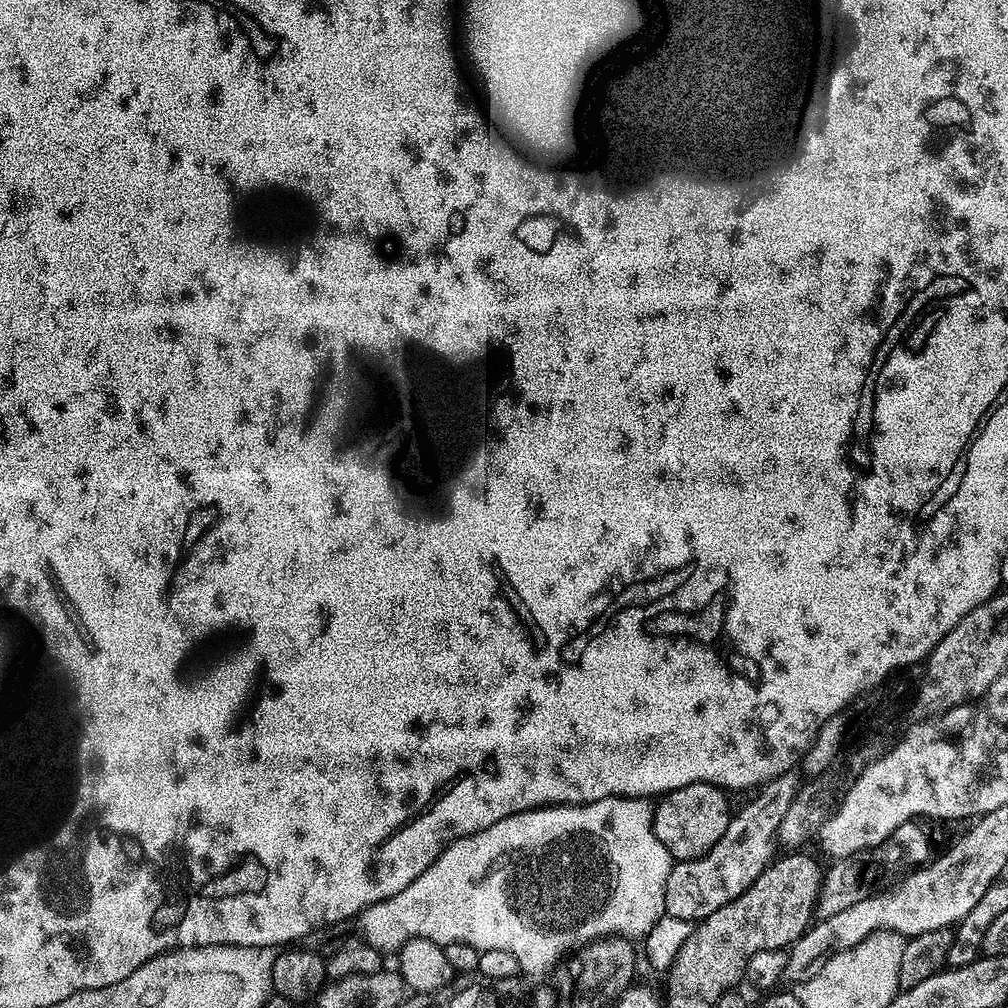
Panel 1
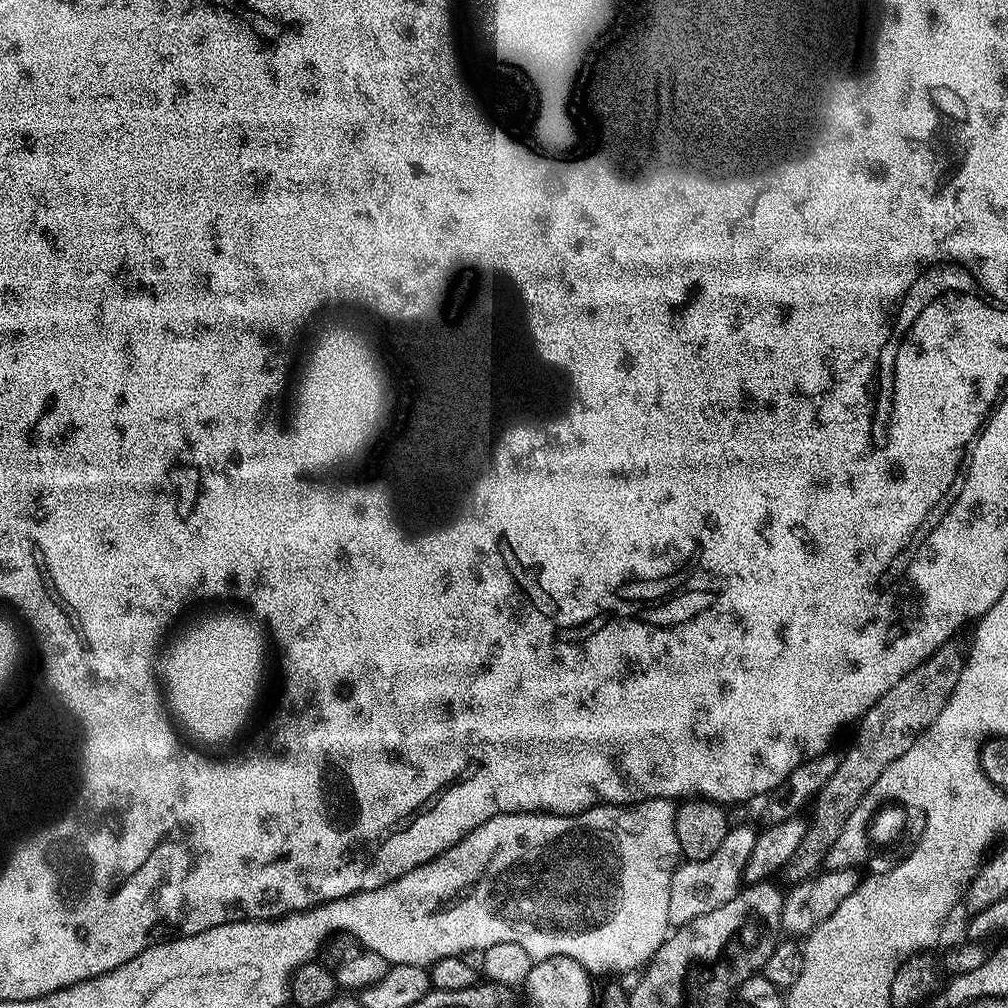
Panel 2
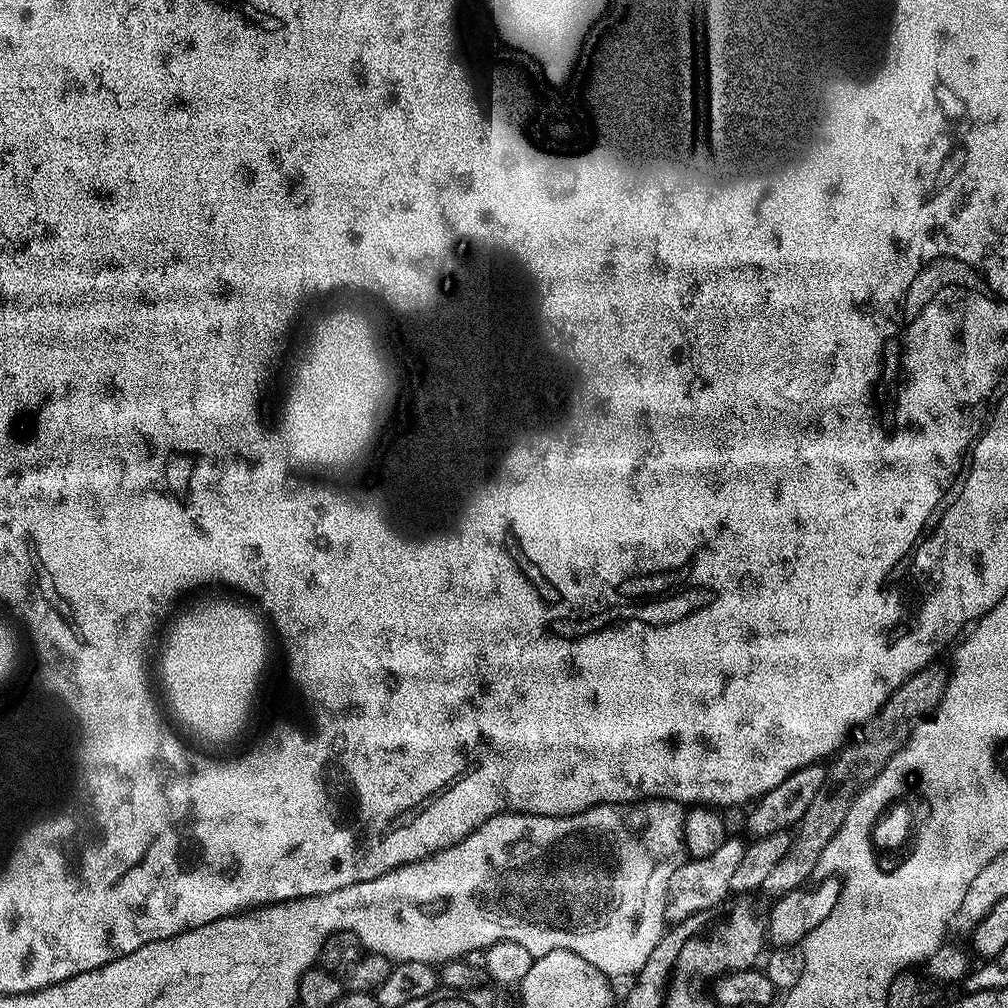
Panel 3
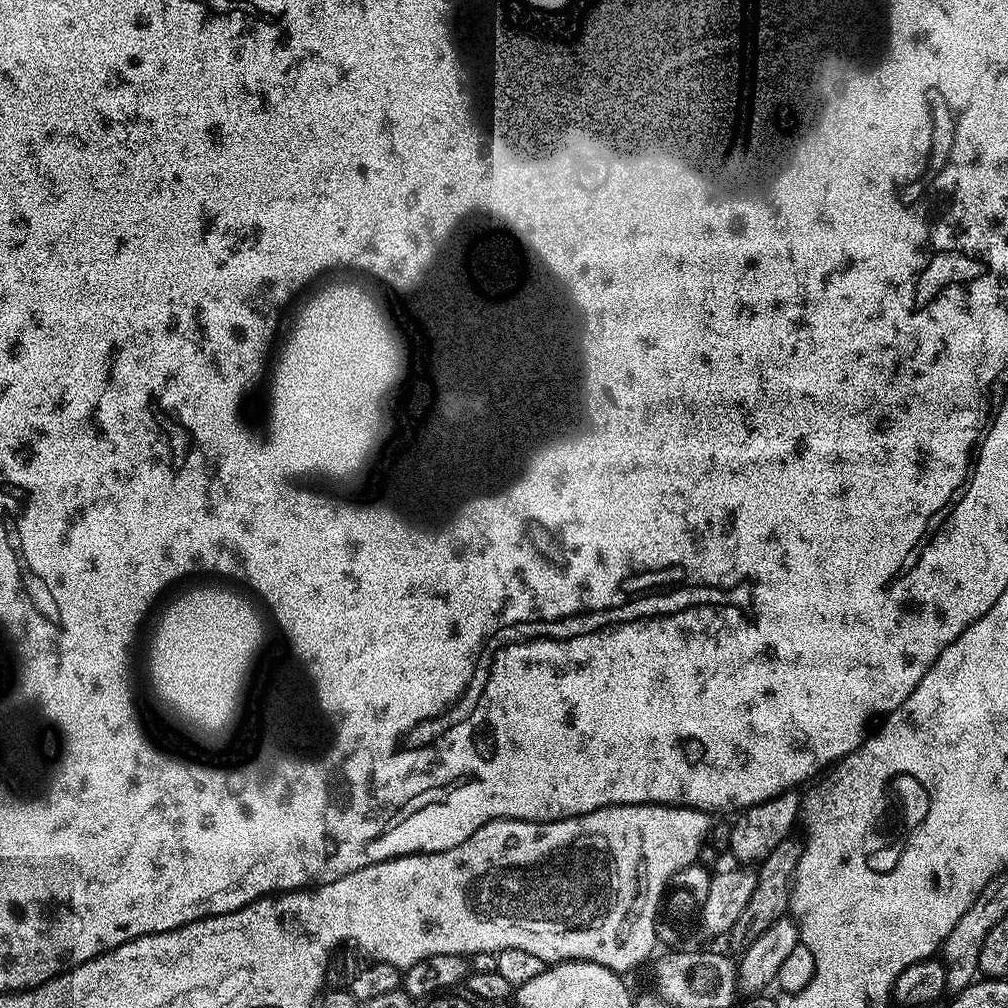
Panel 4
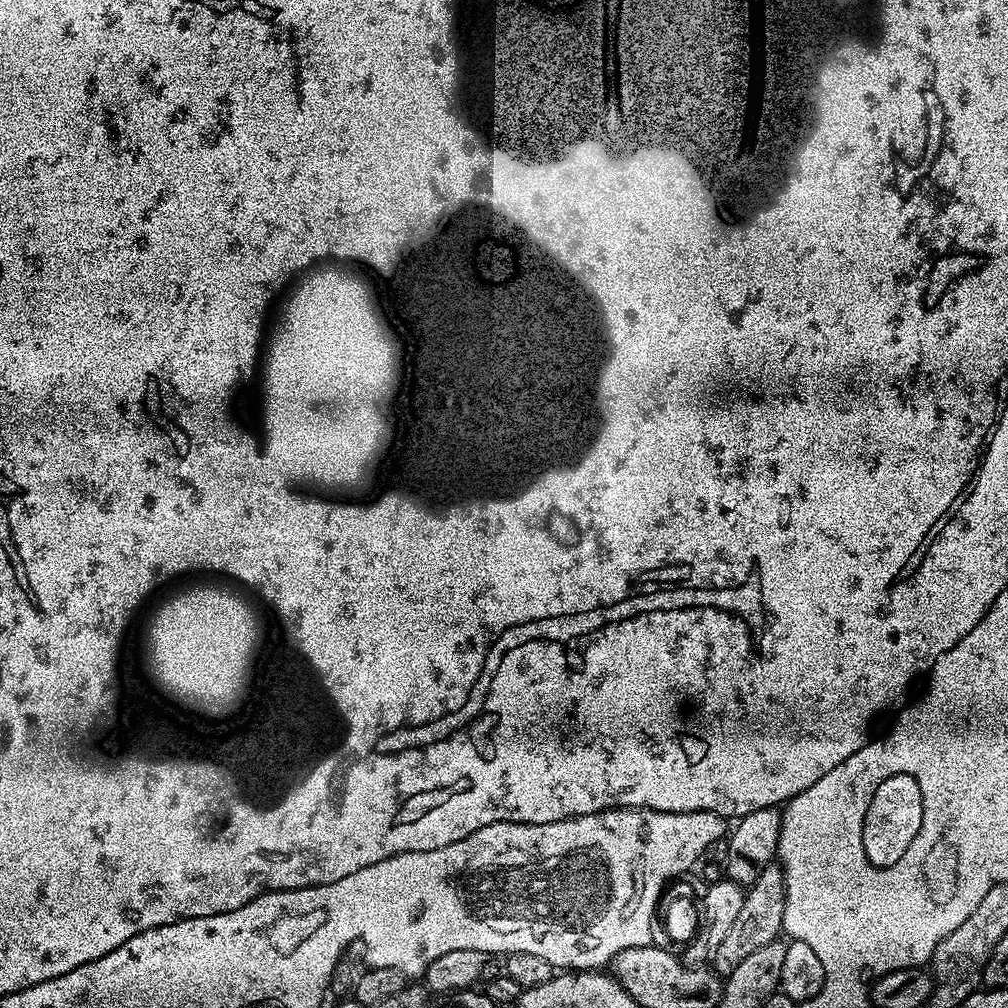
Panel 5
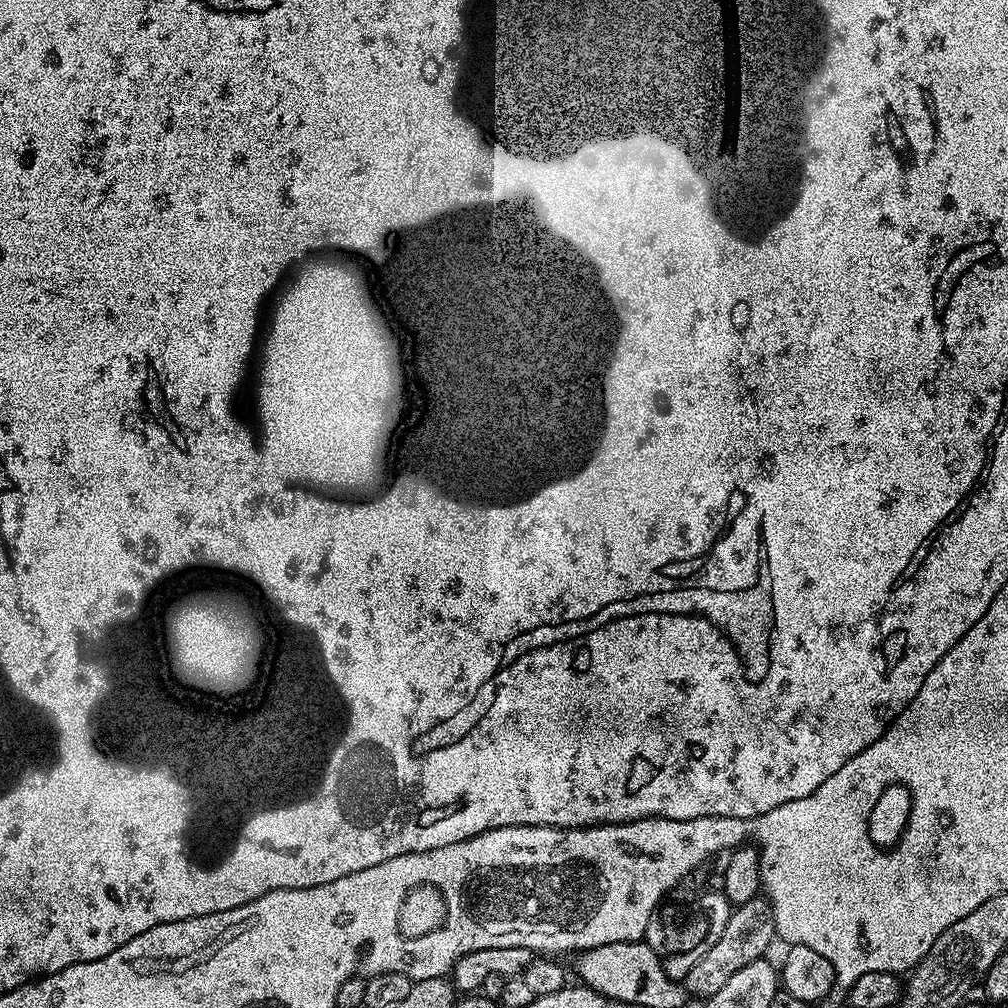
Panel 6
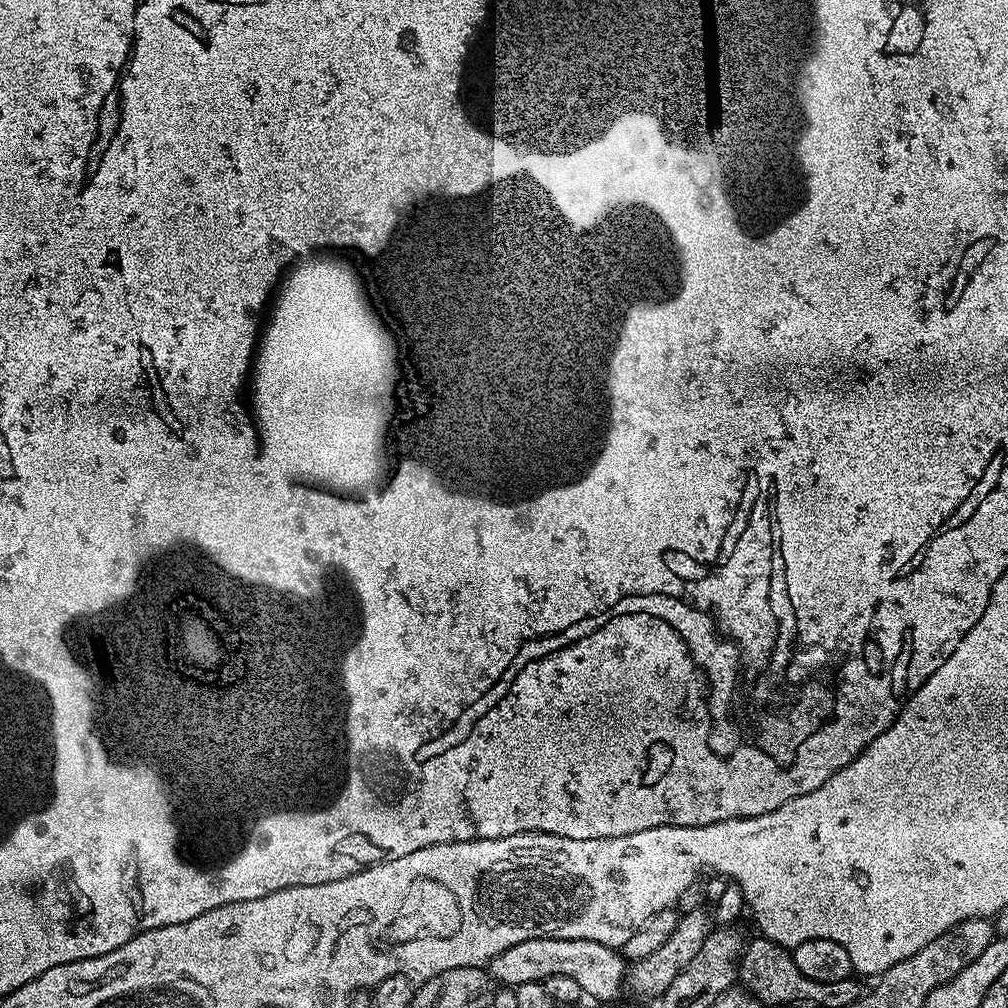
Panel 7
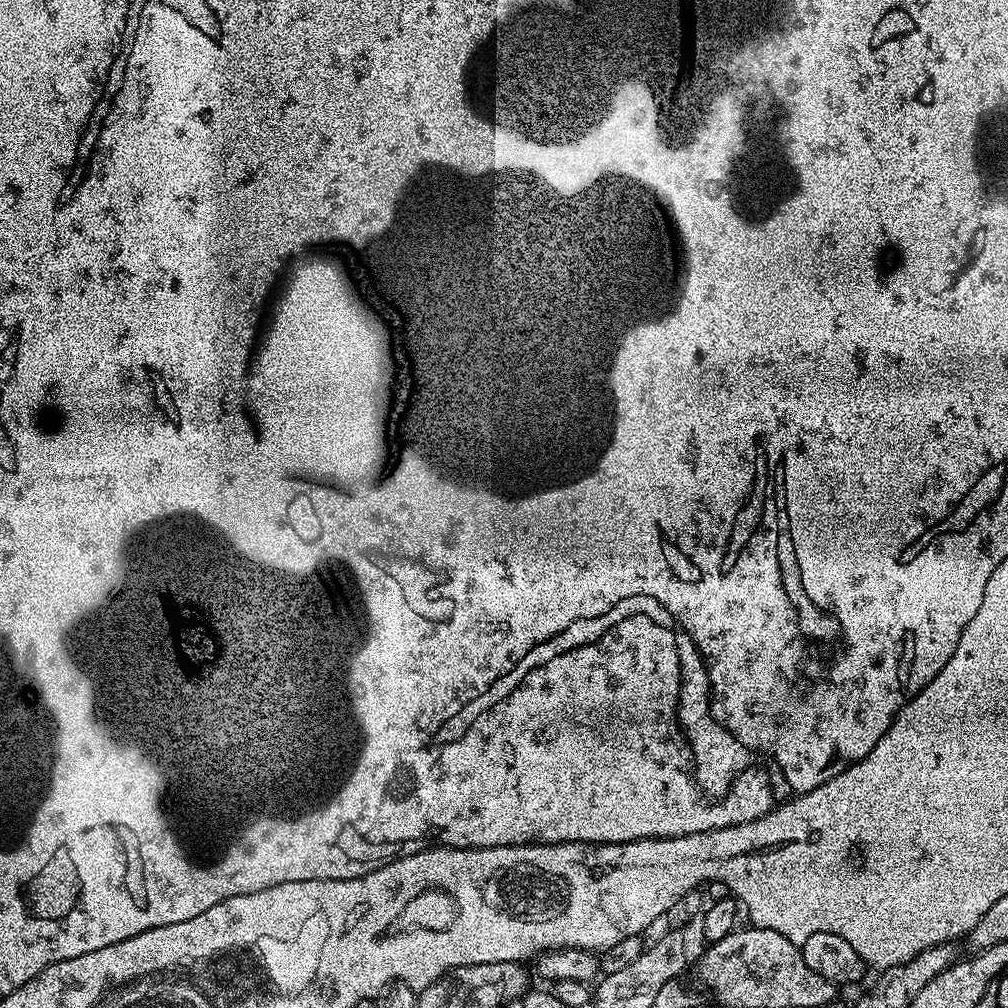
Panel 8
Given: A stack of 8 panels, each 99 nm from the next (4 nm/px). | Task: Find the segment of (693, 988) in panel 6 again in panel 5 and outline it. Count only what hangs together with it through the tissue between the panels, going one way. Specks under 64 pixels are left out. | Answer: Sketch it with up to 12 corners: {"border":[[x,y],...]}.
{"border":[[779,863],[747,885],[742,910],[710,959],[728,977],[777,941],[786,882]]}

